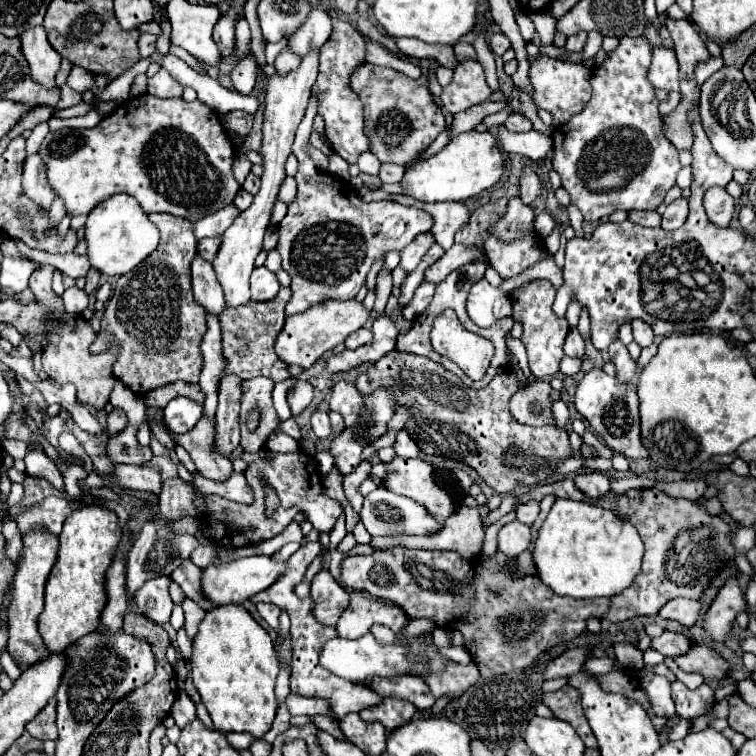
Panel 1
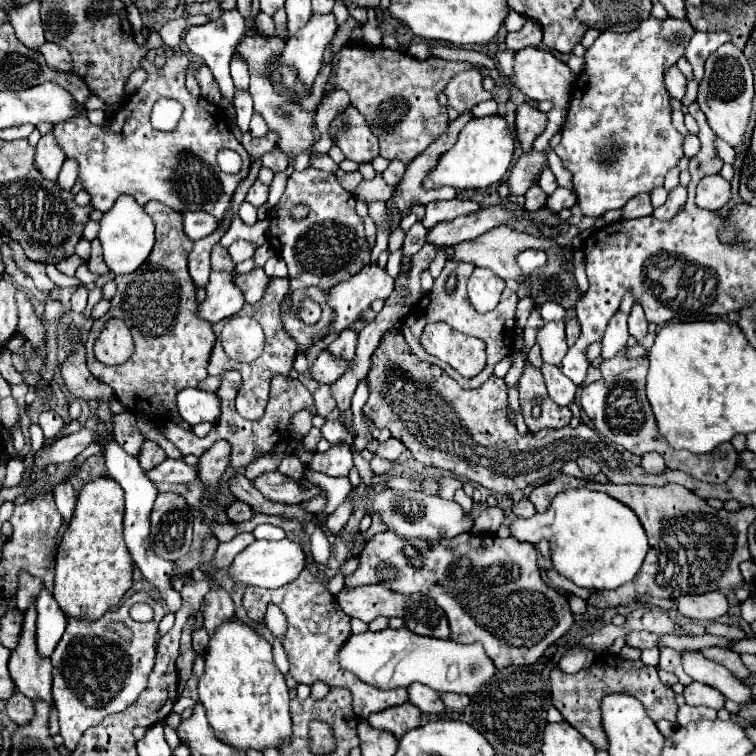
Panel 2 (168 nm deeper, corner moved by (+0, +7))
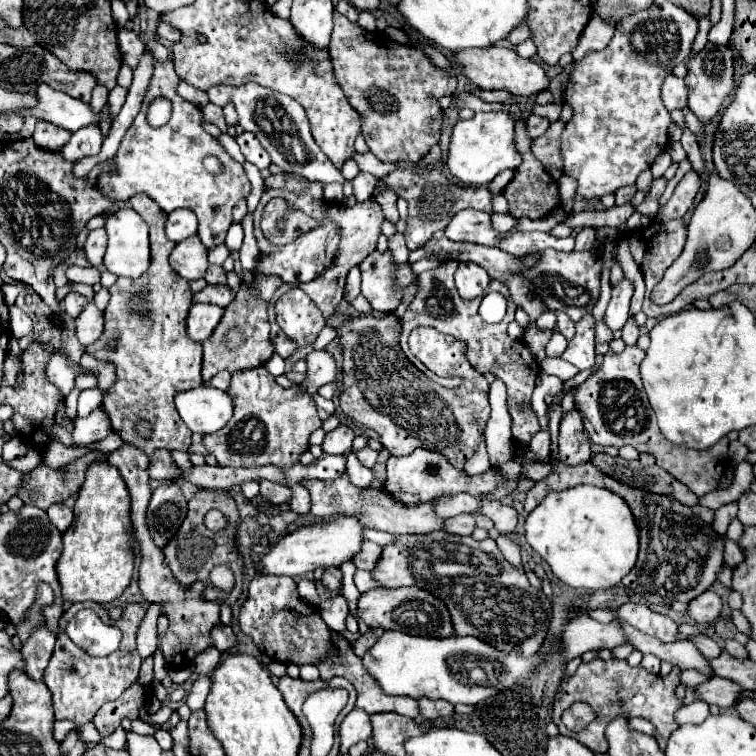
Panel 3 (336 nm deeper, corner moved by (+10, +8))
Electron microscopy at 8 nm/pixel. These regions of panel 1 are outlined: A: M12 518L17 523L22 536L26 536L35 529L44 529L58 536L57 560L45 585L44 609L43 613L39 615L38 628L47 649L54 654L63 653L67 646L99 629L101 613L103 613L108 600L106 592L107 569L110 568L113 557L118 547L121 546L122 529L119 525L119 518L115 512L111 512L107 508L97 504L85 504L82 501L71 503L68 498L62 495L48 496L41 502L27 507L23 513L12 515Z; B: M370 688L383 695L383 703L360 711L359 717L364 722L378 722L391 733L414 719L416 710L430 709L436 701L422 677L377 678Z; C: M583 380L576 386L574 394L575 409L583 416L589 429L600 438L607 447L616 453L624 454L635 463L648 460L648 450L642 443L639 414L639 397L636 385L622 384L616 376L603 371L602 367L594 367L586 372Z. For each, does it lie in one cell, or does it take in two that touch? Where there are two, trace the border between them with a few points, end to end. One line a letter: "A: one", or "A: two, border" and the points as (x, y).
A: two, border (82, 502), (64, 520), (58, 535)
B: two, border (384, 698), (389, 696), (407, 699), (416, 709)
C: one

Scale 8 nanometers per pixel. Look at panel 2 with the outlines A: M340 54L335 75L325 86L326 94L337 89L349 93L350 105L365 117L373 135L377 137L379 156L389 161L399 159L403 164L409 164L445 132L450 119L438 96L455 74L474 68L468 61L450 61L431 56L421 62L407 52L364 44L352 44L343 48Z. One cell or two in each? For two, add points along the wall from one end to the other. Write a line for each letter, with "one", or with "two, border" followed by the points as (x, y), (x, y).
A: one

